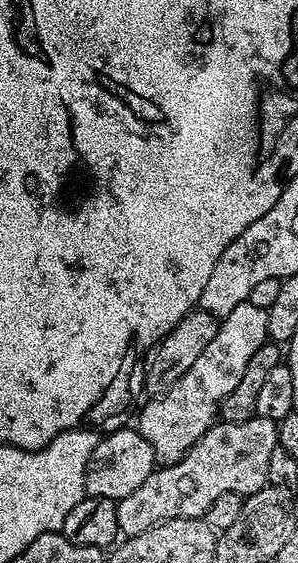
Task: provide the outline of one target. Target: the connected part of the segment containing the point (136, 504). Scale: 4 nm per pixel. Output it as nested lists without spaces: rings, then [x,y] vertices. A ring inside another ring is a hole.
[[[252,417],[242,422],[222,422],[218,421],[207,431],[197,443],[192,446],[186,454],[177,462],[171,462],[162,465],[160,468],[154,469],[151,476],[147,476],[147,480],[143,480],[143,484],[139,484],[139,488],[135,488],[135,492],[131,492],[131,496],[120,499],[117,502],[117,511],[119,512],[119,531],[122,535],[132,536],[139,532],[147,532],[151,528],[155,528],[161,522],[170,522],[176,518],[200,518],[204,519],[206,512],[211,508],[211,504],[215,504],[215,500],[219,500],[219,496],[223,496],[226,492],[235,492],[242,496],[254,494],[256,490],[262,490],[267,485],[269,473],[267,472],[267,464],[271,464],[271,452],[275,452],[278,445],[278,423],[267,420],[266,418]]]

